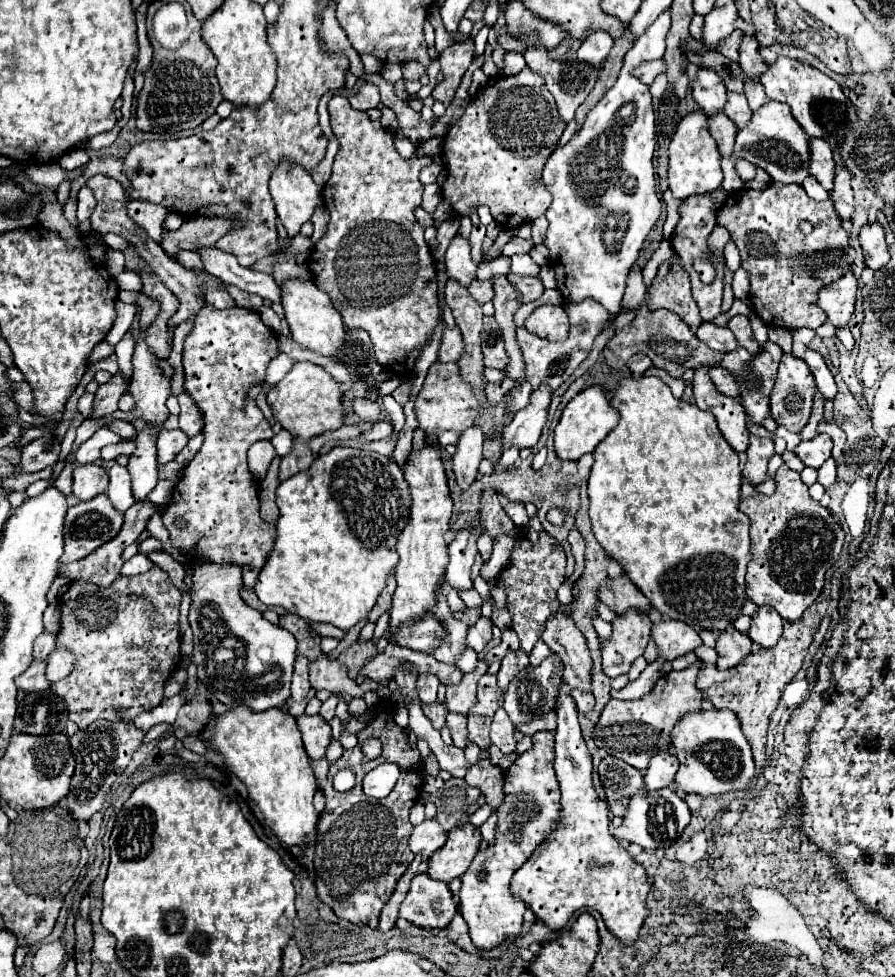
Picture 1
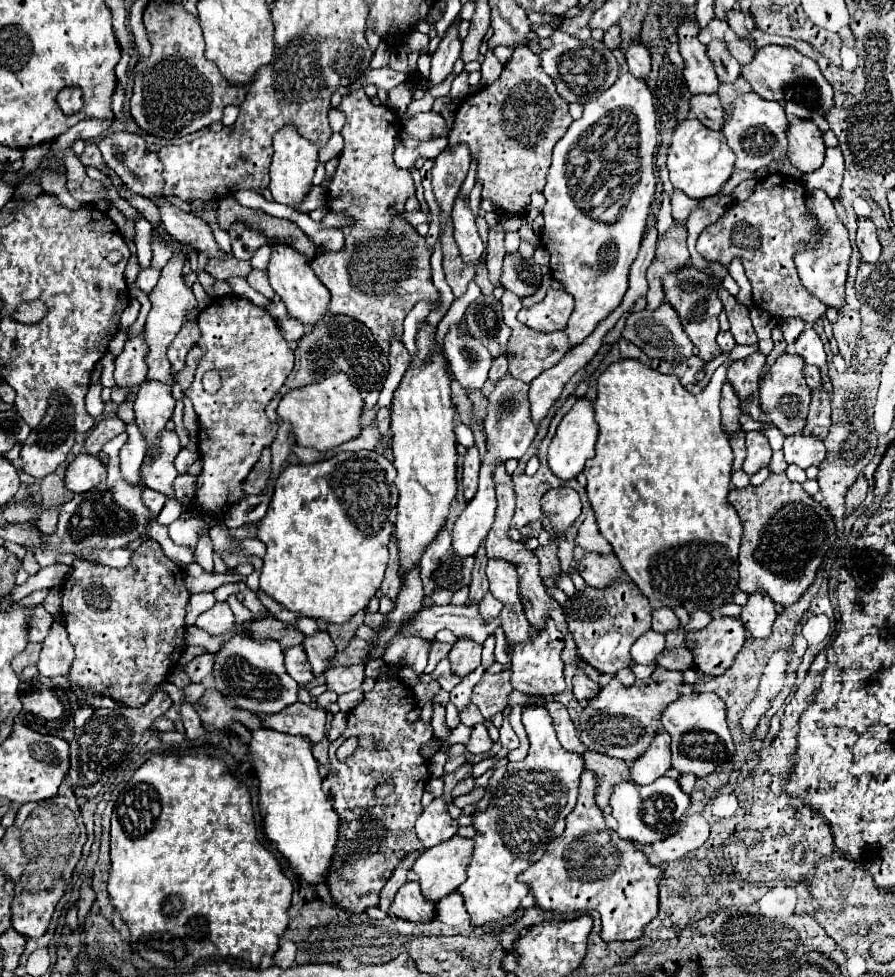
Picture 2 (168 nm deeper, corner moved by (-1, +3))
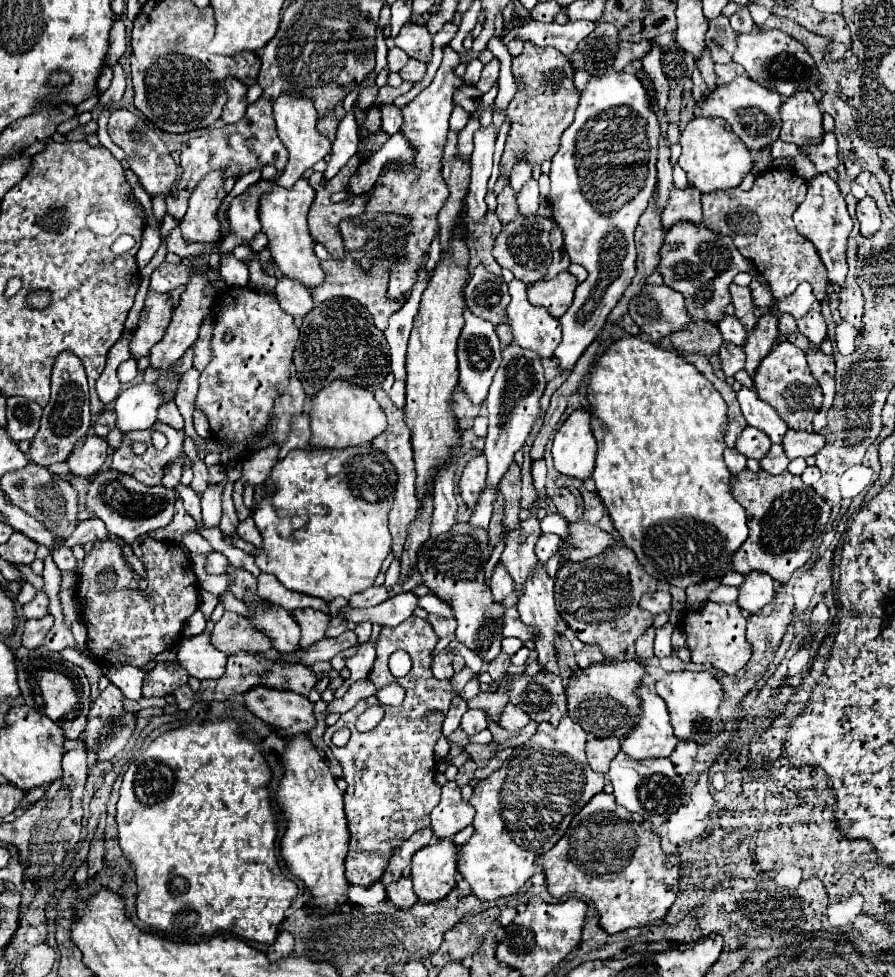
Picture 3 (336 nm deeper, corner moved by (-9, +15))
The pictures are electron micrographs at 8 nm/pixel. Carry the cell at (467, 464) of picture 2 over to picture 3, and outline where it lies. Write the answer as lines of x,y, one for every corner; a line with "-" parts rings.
479,454
467,462
459,480
461,498
469,508
473,508
475,502
479,500
479,494
485,488
485,478
487,478
487,460
483,454

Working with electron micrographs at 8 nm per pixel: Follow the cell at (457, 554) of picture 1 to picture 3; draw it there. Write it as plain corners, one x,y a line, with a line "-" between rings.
511,344
503,350
503,360
499,370
495,372
493,384
489,388
485,406
489,412
489,434
485,438
485,456
489,462
489,474
487,474
487,488
481,492
481,498
477,506
473,508
473,514
469,518
471,528
487,529
491,512
493,512
493,502
499,494
499,484
509,466
513,464
513,456
523,448
525,440
529,438
533,424
541,412
539,400
545,390
545,376
543,376
543,366
541,360
535,352
519,348
519,344

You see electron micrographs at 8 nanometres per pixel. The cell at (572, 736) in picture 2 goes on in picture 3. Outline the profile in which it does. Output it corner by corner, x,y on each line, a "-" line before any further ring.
615,736
609,738
589,738
587,742
587,762
593,772
607,774
611,760
621,752
621,742

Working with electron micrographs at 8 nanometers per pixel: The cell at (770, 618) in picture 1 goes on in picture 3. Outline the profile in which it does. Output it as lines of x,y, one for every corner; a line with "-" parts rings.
751,572
739,586
737,604
749,616
753,616
755,612
761,612
763,606
767,606
773,598
775,598
775,580
771,580
771,576
763,572

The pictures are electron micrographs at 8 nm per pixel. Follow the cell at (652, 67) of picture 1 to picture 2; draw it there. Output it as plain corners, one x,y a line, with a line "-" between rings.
631,44
627,48
629,52
625,52
627,56
627,66
629,66
629,72
635,76
635,78
645,78
651,70
651,58
649,58
649,52
643,44

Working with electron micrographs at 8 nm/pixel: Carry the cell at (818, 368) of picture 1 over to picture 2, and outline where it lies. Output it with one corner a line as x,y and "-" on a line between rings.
807,328
799,334
799,338
795,340
795,348
797,348
797,354
807,364
813,364
813,366
819,366
819,368
825,364
823,342
821,342
821,338
817,336
817,332
813,328

